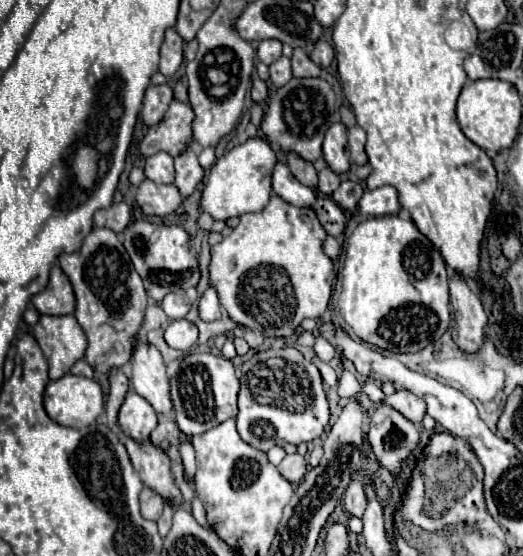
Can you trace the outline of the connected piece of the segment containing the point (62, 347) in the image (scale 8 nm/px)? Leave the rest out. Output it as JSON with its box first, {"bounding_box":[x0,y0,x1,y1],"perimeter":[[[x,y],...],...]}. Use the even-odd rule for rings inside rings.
{"bounding_box":[33,314,87,380],"perimeter":[[[71,314],[41,316],[33,326],[33,336],[47,358],[51,380],[65,376],[87,348],[87,338]]]}

